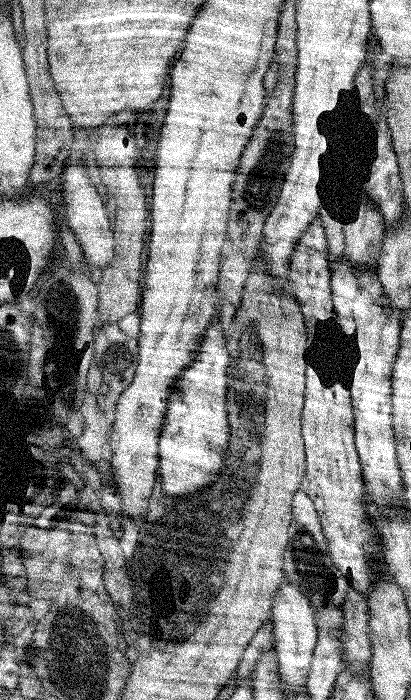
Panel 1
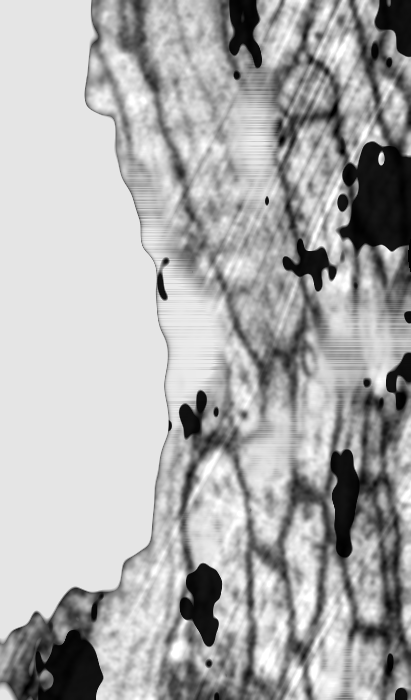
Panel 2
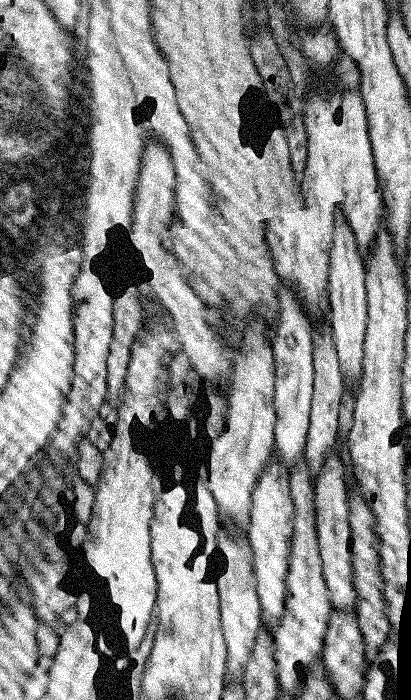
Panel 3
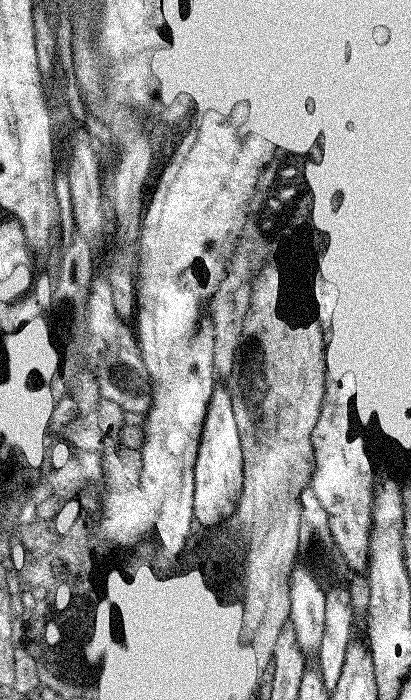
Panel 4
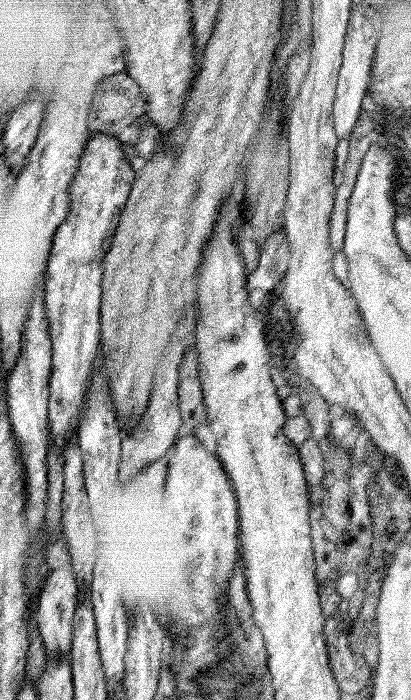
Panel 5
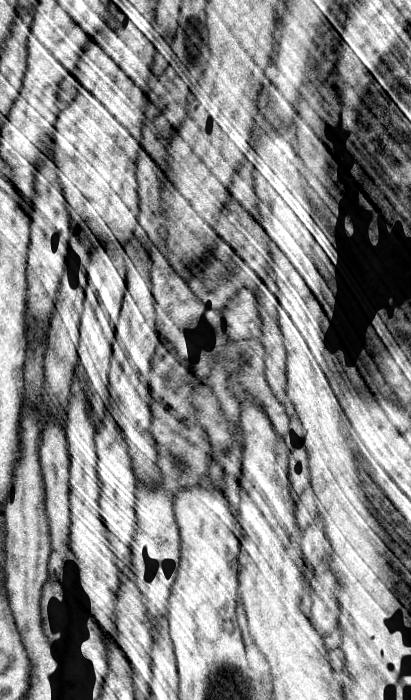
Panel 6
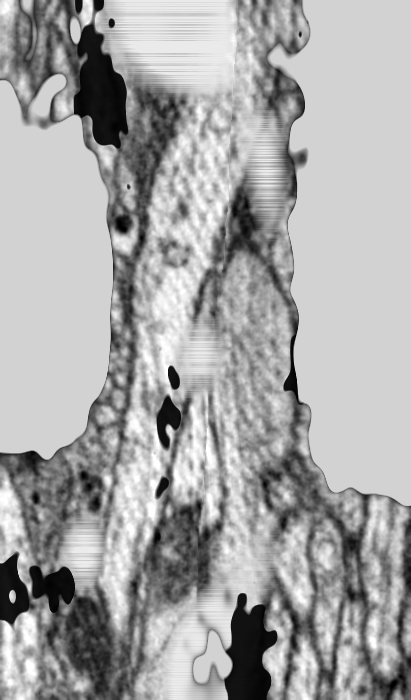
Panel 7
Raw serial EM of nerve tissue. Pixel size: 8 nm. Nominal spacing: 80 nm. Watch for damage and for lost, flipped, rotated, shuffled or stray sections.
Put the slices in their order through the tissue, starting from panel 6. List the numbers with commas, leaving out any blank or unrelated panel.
6, 3, 2, 5, 7, 4, 1

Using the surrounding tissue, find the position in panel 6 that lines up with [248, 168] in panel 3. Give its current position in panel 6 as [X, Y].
[197, 178]

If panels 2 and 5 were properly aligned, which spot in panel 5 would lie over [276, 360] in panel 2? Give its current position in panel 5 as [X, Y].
[132, 360]

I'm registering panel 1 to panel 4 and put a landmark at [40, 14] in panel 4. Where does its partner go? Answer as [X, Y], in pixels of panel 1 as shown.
[22, 4]

